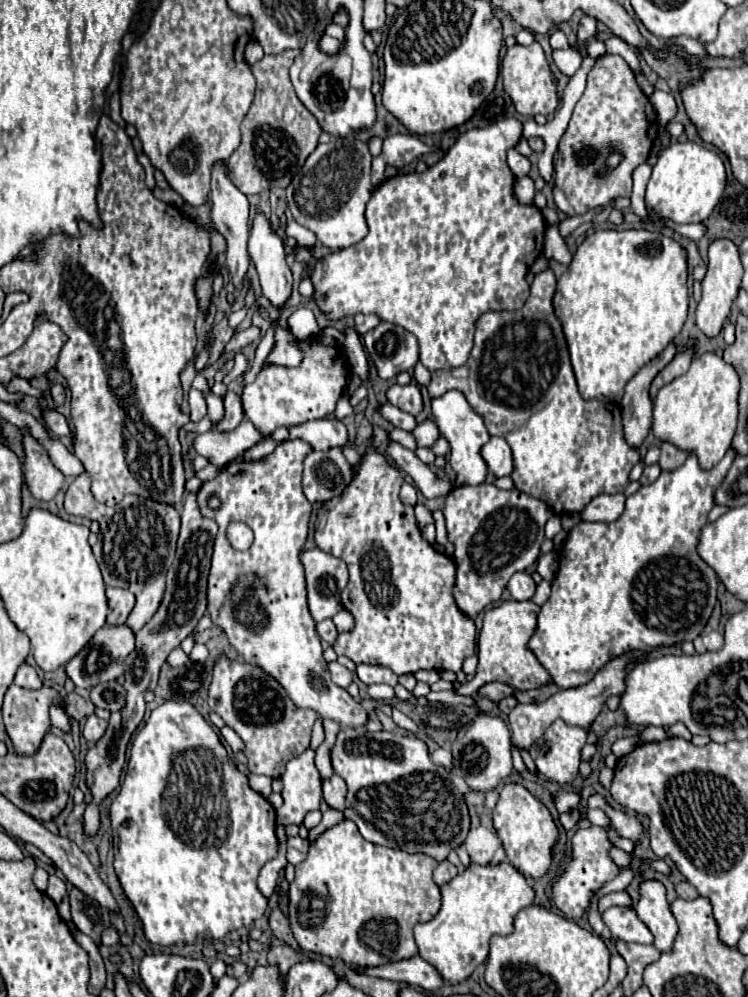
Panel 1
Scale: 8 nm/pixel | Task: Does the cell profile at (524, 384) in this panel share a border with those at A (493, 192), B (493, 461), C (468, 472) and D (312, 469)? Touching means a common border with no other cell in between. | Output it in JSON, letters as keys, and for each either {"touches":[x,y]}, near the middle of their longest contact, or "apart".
{"A":{"touches":[475,330]},"B":{"touches":[510,448]},"C":{"touches":[469,405]},"D":"apart"}

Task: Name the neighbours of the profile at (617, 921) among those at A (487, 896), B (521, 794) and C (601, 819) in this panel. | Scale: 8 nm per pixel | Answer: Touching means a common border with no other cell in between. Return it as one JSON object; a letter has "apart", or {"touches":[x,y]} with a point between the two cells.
{"A":"apart","B":"apart","C":"apart"}

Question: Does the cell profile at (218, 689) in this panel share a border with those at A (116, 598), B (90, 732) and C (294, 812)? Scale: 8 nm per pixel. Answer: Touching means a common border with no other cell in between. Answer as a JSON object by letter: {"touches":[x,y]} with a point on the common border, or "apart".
{"A":"apart","B":"apart","C":{"touches":[292,758]}}

